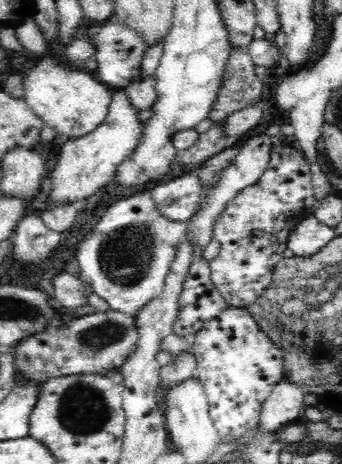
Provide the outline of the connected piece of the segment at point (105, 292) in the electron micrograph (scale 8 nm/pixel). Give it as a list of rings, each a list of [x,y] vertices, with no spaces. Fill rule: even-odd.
[[[151,190],[109,201],[101,207],[97,223],[89,229],[89,233],[83,233],[75,249],[75,261],[78,262],[80,273],[84,276],[91,293],[96,293],[105,300],[111,310],[131,317],[136,317],[139,310],[163,292],[171,261],[175,259],[177,247],[182,239],[185,239],[189,227],[189,223],[164,219],[157,209]]]

